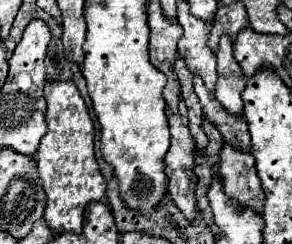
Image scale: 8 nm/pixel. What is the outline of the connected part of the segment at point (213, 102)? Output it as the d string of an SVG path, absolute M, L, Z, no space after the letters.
M194 75L194 91L202 103L206 119L218 127L224 141L242 151L250 151L250 135L244 115L230 115L198 75Z

